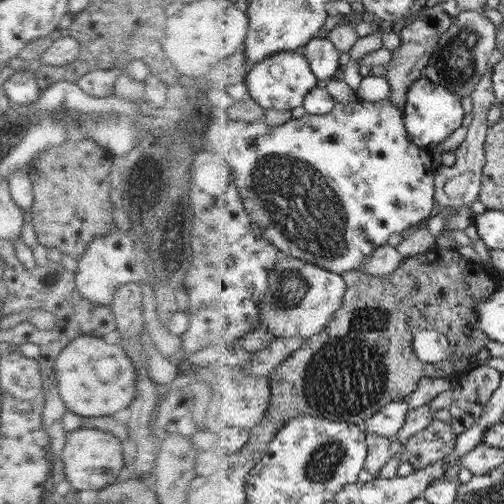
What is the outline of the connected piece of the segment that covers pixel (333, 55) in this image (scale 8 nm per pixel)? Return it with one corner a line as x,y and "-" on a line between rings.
317,36
311,40
310,44
303,49
306,56
311,61
314,73
319,80
333,79
340,76
343,70
340,64
341,50
338,50
334,41
329,38

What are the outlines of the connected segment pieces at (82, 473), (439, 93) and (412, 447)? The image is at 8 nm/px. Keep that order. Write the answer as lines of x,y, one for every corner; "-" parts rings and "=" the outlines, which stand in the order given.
81,426
66,433
66,444
60,457
64,461
66,479
70,482
72,490
77,492
90,489
96,493
114,484
120,469
125,466
120,439
90,426
=
424,76
416,81
408,93
405,122
412,141
420,147
433,148
448,140
458,128
464,126
464,104
462,96
448,90
446,86
=
436,419
426,430
415,434
408,441
405,460
412,463
416,470
430,467
456,451
458,437
460,434
452,426
452,422

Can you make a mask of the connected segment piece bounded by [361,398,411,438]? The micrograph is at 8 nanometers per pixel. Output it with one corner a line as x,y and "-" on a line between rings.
407,398
402,402
396,402
385,407
383,411
366,420
361,426
368,434
374,432
374,434
380,434
380,436
393,438
406,426
409,412
411,410

